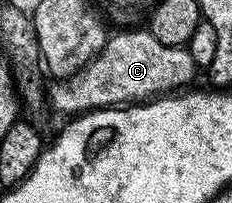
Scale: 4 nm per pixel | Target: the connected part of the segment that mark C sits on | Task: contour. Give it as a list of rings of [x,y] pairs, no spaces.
[[[123,28],[112,33],[91,63],[70,78],[52,81],[49,106],[59,114],[78,116],[92,110],[145,102],[190,87],[197,73],[186,46],[166,46],[146,28]]]

